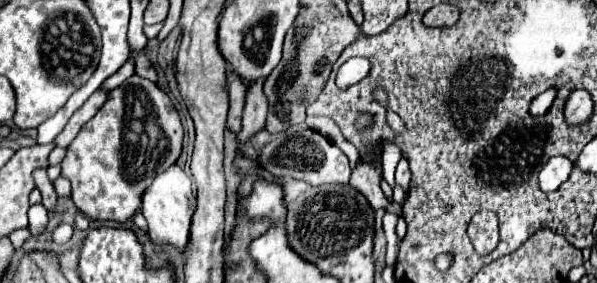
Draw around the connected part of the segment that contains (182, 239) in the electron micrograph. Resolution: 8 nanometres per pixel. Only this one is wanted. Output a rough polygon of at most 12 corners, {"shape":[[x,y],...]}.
{"shape":[[176,163],[142,195],[152,241],[186,247],[196,209]]}

